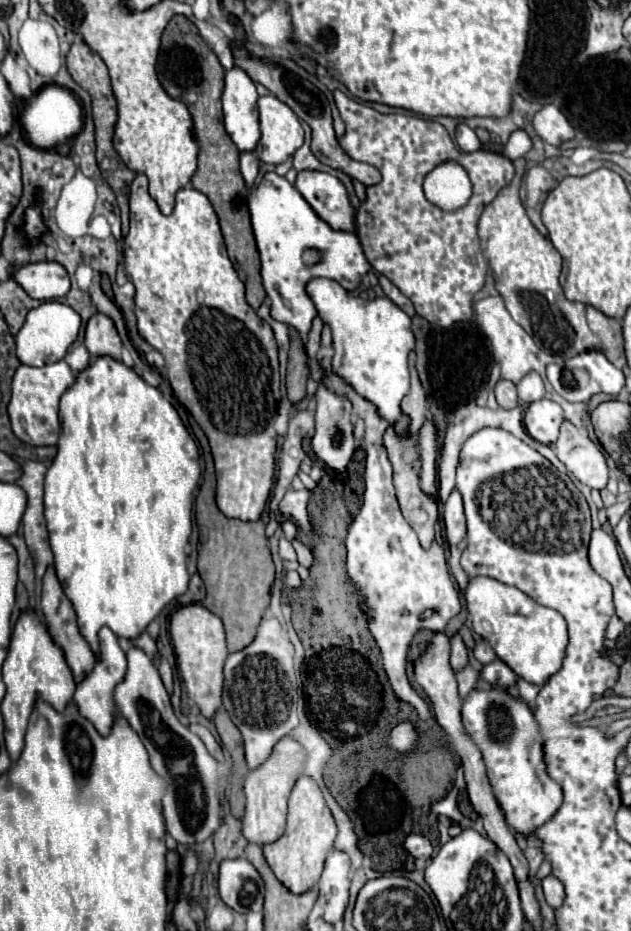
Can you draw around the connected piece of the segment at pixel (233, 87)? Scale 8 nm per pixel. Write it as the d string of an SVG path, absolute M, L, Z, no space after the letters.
M238 66L226 72L226 88L222 94L224 124L232 142L240 152L254 150L258 144L258 92L254 80Z

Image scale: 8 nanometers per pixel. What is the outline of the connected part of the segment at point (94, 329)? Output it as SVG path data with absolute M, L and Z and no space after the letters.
M96 312L86 324L86 348L92 356L114 356L120 358L122 340L114 326L114 320L102 312Z

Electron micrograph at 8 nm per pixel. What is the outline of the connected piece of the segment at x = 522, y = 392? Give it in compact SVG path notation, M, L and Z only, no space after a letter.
M530 372L526 374L520 382L518 382L518 398L522 404L530 404L534 400L542 400L544 398L544 382L540 378L538 372Z

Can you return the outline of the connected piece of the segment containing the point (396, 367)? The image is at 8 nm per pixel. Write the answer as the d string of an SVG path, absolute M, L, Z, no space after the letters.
M316 278L308 282L306 286L310 298L314 300L318 308L318 316L332 328L332 338L334 338L334 358L332 366L334 370L350 382L356 392L360 392L364 398L368 398L372 404L378 406L378 412L382 418L388 420L390 426L396 428L396 432L404 434L408 418L400 412L400 400L408 394L408 354L414 350L414 334L410 332L410 316L402 312L390 298L374 298L374 300L364 300L358 296L350 296L338 282L326 280L326 278Z

